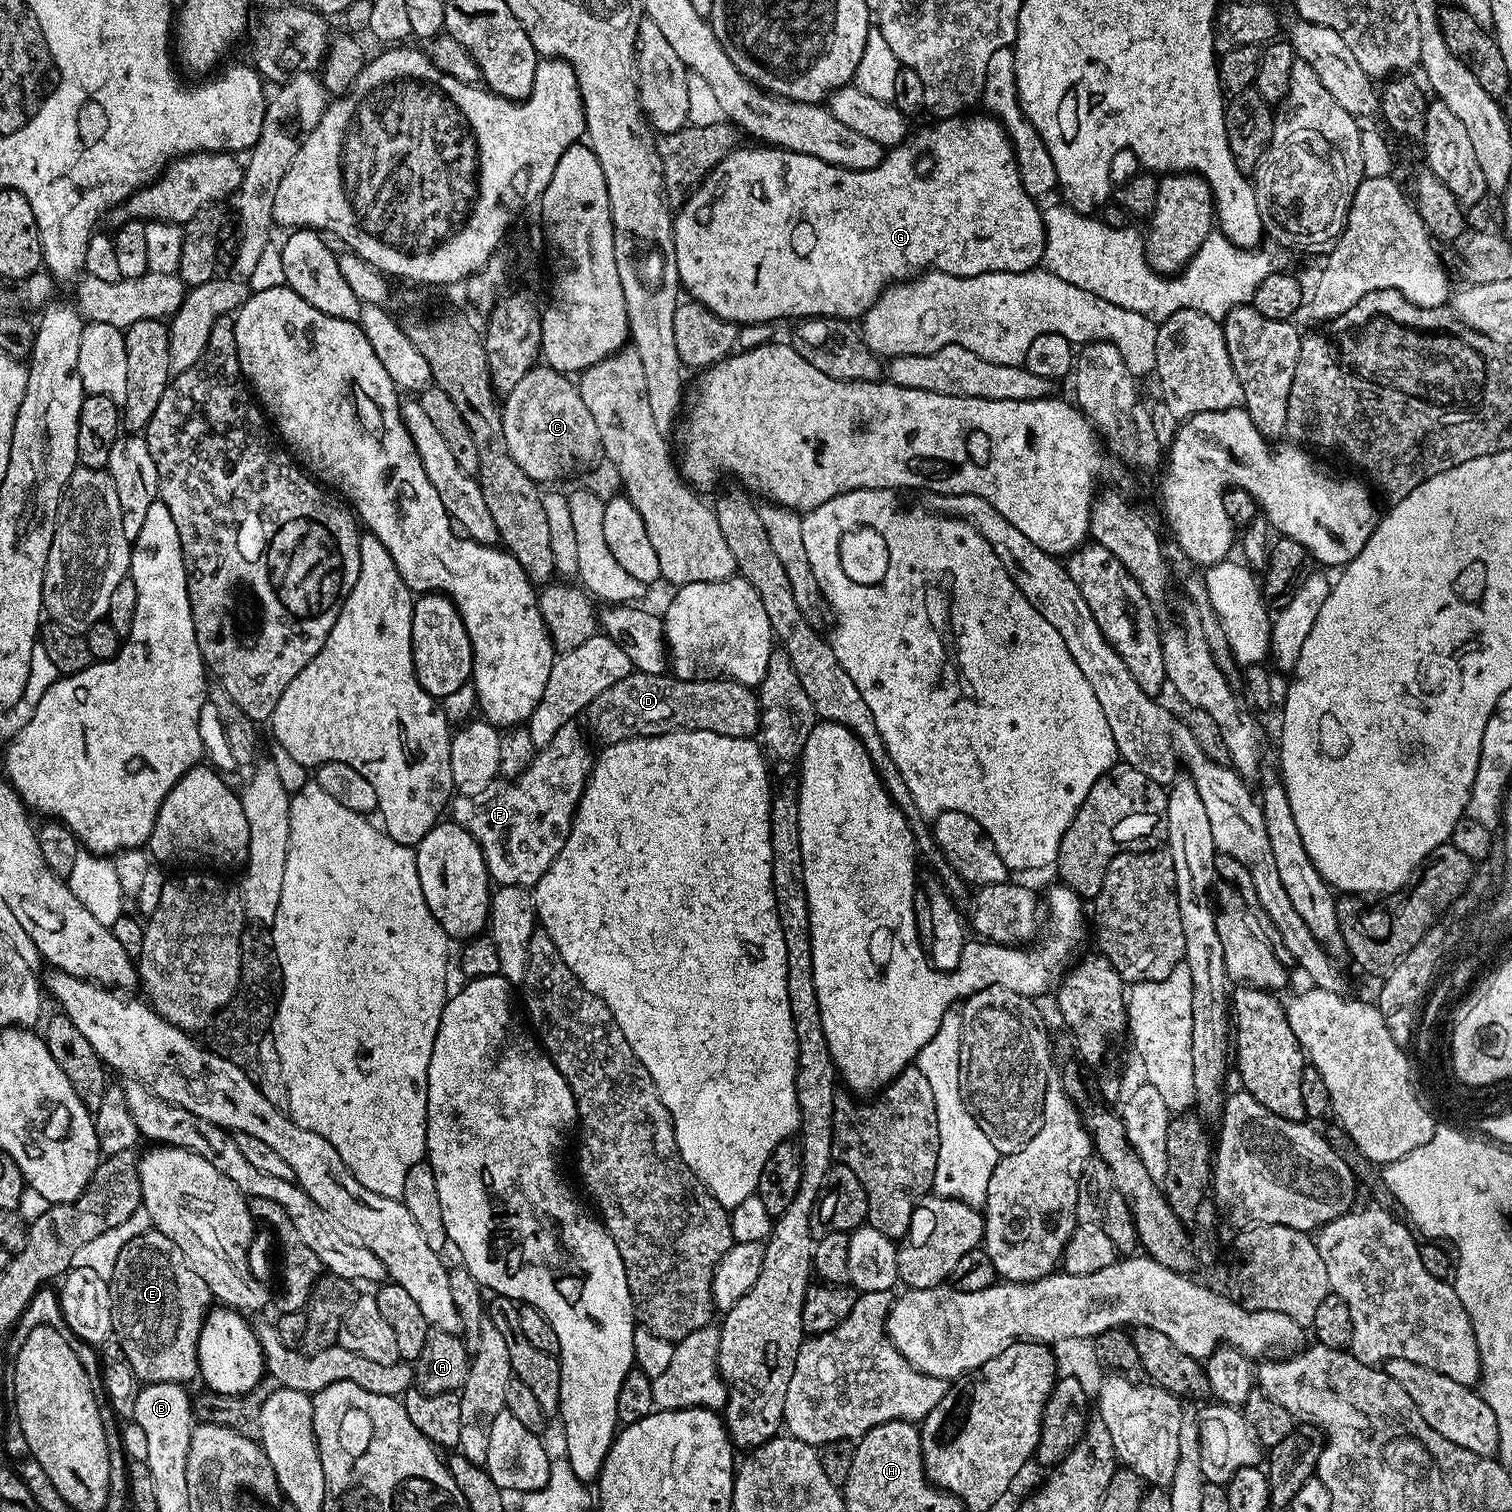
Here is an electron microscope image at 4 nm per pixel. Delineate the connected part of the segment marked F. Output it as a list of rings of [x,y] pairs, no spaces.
[[[575,723],[562,726],[558,734],[526,766],[520,776],[497,778],[486,790],[473,796],[457,795],[450,804],[450,816],[471,834],[482,850],[489,877],[497,885],[535,889],[546,874],[572,829],[576,805],[588,787],[594,752],[588,749]]]

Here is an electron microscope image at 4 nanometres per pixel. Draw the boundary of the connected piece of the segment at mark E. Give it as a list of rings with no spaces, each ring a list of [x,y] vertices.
[[[151,1230],[139,1234],[136,1238],[131,1238],[126,1246],[122,1247],[121,1253],[118,1254],[116,1263],[114,1263],[114,1272],[110,1281],[112,1289],[112,1319],[114,1321],[114,1332],[118,1337],[122,1350],[125,1351],[125,1357],[129,1360],[133,1374],[137,1381],[144,1384],[161,1384],[162,1382],[170,1382],[171,1384],[187,1385],[188,1380],[196,1380],[200,1367],[198,1366],[198,1338],[200,1331],[204,1325],[204,1317],[208,1315],[214,1304],[212,1292],[206,1286],[206,1282],[202,1282],[202,1278],[198,1278],[196,1271],[188,1264],[188,1259],[182,1254],[182,1250],[178,1250],[178,1246],[174,1246],[174,1242],[170,1242],[170,1238],[166,1238],[166,1234]]]

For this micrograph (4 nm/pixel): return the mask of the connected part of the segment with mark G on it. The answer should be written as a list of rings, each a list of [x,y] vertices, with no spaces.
[[[959,115],[940,118],[929,128],[905,140],[900,147],[891,149],[884,161],[870,170],[852,172],[822,162],[813,156],[787,152],[784,148],[771,146],[738,146],[729,156],[722,158],[718,166],[707,176],[704,183],[688,197],[675,213],[672,221],[672,237],[676,251],[676,265],[683,291],[697,300],[706,310],[718,314],[737,326],[749,324],[771,325],[772,320],[797,318],[833,318],[840,322],[852,322],[863,317],[874,306],[876,299],[897,282],[903,282],[925,270],[945,272],[951,276],[977,276],[987,272],[1030,272],[1044,258],[1044,213],[1041,205],[1030,194],[1026,194],[1016,165],[1016,152],[1008,140],[1008,131],[991,115]]]

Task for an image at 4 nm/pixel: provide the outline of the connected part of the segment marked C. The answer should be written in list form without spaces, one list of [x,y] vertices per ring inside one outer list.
[[[537,366],[502,400],[502,430],[506,430],[510,458],[540,486],[552,486],[555,480],[588,472],[602,460],[598,426],[582,402],[579,387],[568,380],[565,373]]]

